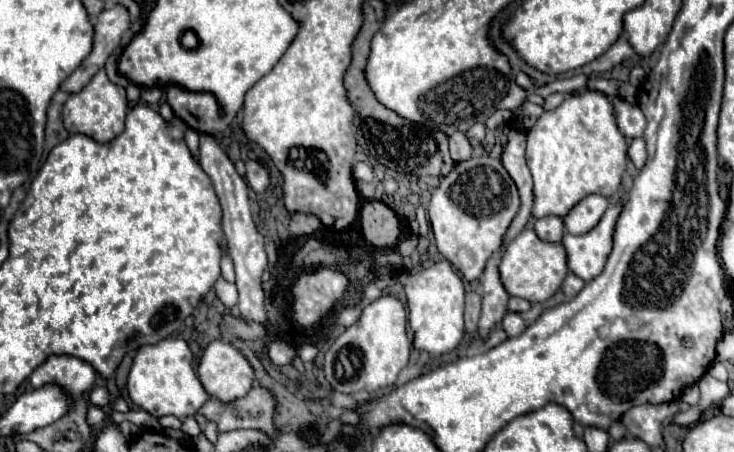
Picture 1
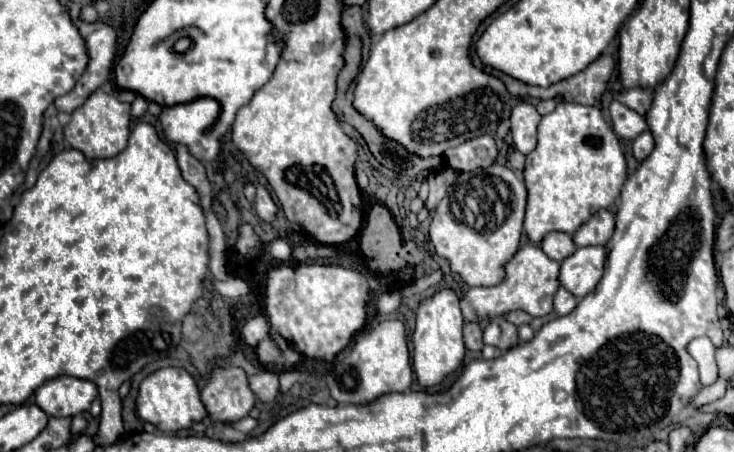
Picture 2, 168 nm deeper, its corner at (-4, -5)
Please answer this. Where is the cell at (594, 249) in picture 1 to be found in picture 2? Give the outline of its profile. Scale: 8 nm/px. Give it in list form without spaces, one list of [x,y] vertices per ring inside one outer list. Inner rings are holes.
[[[604,246],[576,248],[576,252],[560,264],[558,280],[576,298],[584,298],[600,282],[604,274],[604,264],[606,264]]]

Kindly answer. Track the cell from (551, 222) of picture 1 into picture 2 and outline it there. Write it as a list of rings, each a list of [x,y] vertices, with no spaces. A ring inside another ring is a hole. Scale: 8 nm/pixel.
[[[548,232],[540,242],[540,248],[548,258],[562,262],[576,250],[576,244],[572,242],[572,236],[566,232]]]

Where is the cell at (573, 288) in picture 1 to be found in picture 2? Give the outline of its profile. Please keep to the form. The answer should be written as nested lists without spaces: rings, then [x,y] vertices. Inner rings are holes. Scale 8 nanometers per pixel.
[[[560,286],[558,292],[556,292],[556,296],[554,296],[554,310],[556,310],[556,314],[564,316],[564,314],[572,312],[574,306],[576,306],[576,296]]]

